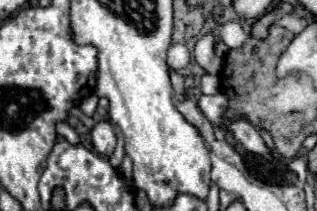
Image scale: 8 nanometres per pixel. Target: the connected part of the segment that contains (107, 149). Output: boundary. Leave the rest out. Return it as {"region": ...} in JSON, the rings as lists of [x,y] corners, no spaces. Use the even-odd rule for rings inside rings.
{"region":[[[98,121],[92,127],[92,145],[104,157],[110,157],[114,153],[116,133],[114,133],[114,127],[112,127],[110,121]]]}

